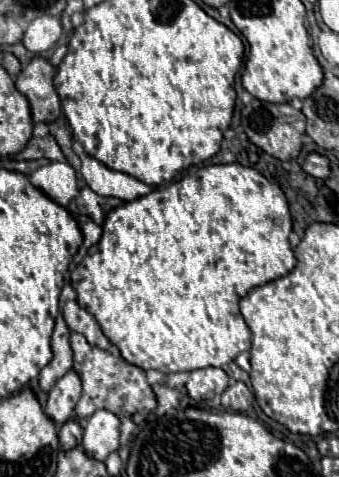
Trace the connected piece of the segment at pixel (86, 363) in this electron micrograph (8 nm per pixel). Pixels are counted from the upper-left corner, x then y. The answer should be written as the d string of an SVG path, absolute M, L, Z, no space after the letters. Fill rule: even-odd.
M72 333L70 347L74 351L74 371L82 379L82 395L76 403L78 417L90 417L98 409L106 409L120 419L130 419L134 423L142 423L150 411L156 409L156 397L152 387L146 381L146 373L140 367L126 363L122 357L114 357L112 353L98 349L86 341L84 335Z

